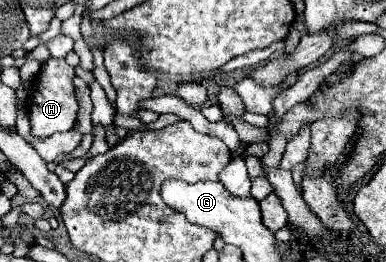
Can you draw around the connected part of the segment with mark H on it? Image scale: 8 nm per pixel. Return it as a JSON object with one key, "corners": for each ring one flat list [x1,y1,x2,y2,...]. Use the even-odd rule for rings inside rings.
{"corners":[[49,58,41,72,35,78,35,92,31,96,31,134,37,138,47,138,55,132,67,132,75,126,75,118,79,110,72,79,75,76,74,68,64,59]]}

